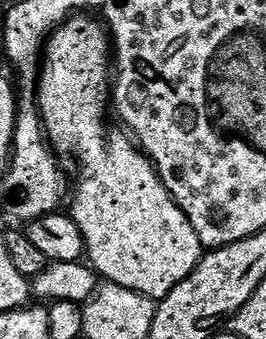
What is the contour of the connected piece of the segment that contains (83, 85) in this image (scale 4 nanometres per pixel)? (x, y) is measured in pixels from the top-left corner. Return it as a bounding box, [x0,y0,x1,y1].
[35,17,202,301]

